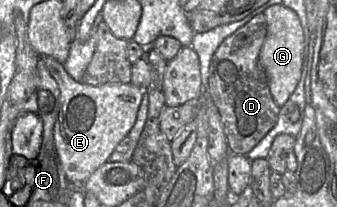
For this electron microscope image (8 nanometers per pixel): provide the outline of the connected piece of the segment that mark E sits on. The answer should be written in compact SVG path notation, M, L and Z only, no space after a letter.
M40 55L60 90L60 111L54 125L54 142L65 176L74 187L82 187L87 178L107 162L118 143L128 135L133 127L142 96L147 88L132 83L107 83L98 86L75 81L65 70L63 64L52 56Z

